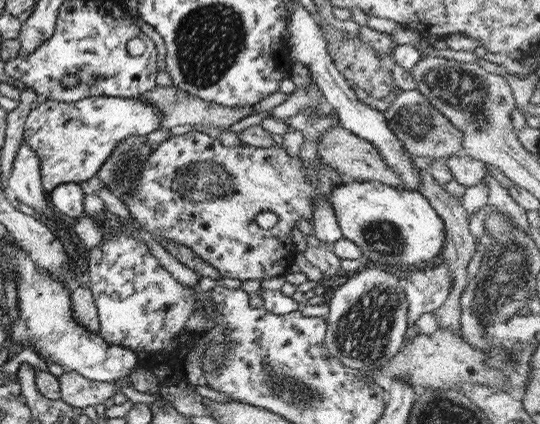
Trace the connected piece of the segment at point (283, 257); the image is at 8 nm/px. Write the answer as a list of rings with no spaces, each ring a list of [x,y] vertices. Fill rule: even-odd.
[[[194,130],[177,136],[169,136],[169,138],[166,138],[161,143],[155,145],[152,152],[147,156],[147,160],[145,160],[143,166],[139,168],[136,183],[131,185],[132,189],[130,189],[128,193],[120,195],[122,203],[127,206],[131,217],[134,219],[134,225],[132,225],[132,227],[126,227],[124,223],[120,223],[114,216],[112,216],[112,222],[119,224],[129,235],[131,228],[141,228],[153,237],[164,237],[169,241],[186,245],[196,256],[199,256],[203,261],[206,261],[211,265],[211,267],[214,267],[221,277],[239,279],[241,282],[247,281],[248,279],[262,280],[270,278],[274,275],[282,274],[284,269],[292,264],[293,248],[289,242],[288,236],[290,229],[296,227],[300,219],[308,219],[308,222],[310,223],[310,215],[314,199],[317,196],[321,196],[322,198],[325,198],[328,203],[328,195],[331,188],[343,183],[343,181],[347,181],[344,178],[341,178],[335,170],[331,170],[329,166],[325,166],[325,164],[321,162],[321,159],[319,159],[319,162],[313,166],[315,173],[317,173],[317,180],[314,181],[314,183],[305,182],[305,171],[299,173],[300,170],[298,170],[298,168],[301,168],[301,159],[298,159],[298,155],[289,158],[289,156],[286,155],[285,150],[282,148],[282,144],[274,143],[271,147],[251,147],[250,145],[240,143],[239,147],[229,147],[224,146],[217,138],[211,138],[202,132]],[[262,211],[271,211],[271,213],[275,213],[275,215],[279,217],[277,223],[269,229],[259,228],[259,226],[255,224],[255,215]]]

